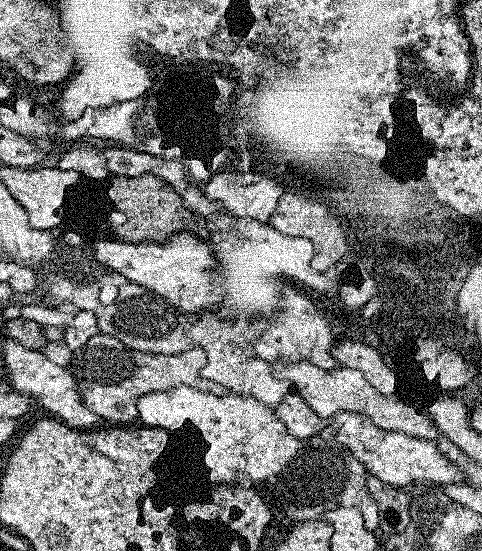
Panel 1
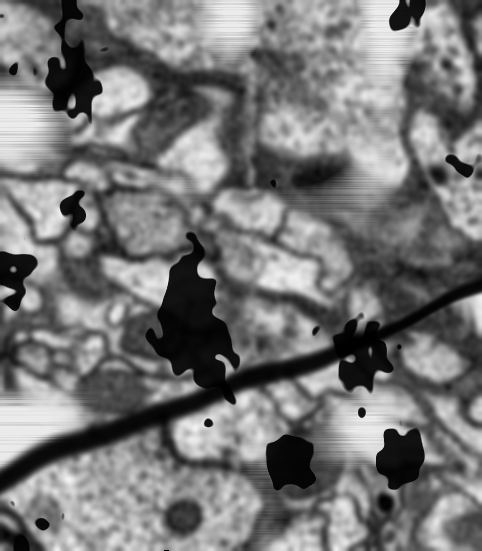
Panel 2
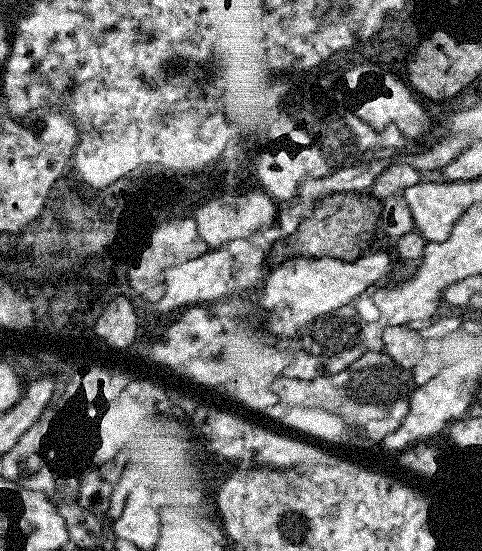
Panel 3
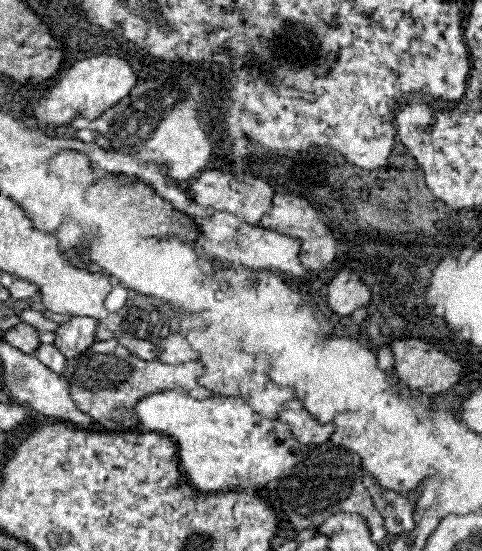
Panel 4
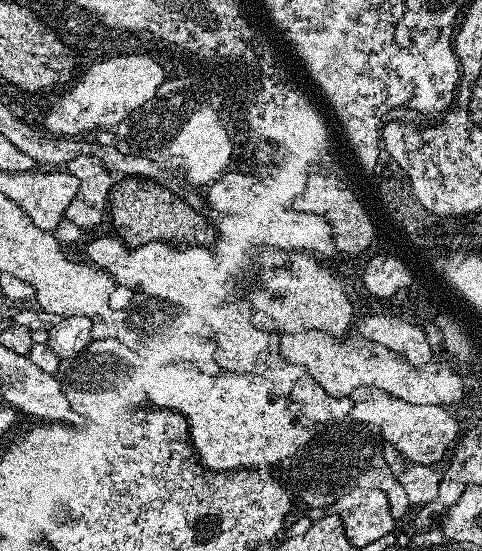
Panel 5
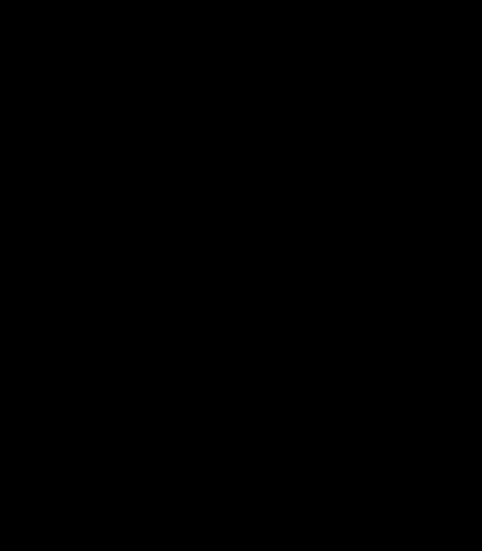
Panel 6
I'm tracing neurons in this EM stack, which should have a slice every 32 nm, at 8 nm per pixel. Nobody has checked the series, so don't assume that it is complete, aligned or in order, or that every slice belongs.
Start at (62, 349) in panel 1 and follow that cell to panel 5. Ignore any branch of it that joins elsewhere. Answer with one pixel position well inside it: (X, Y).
(44, 358)

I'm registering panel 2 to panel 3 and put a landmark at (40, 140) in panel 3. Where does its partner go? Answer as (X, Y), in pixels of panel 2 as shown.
(446, 148)

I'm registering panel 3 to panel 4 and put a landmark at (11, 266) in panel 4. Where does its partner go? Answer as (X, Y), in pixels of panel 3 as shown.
(472, 273)

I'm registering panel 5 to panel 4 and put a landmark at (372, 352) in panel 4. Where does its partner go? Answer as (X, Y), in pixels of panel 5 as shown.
(418, 325)

